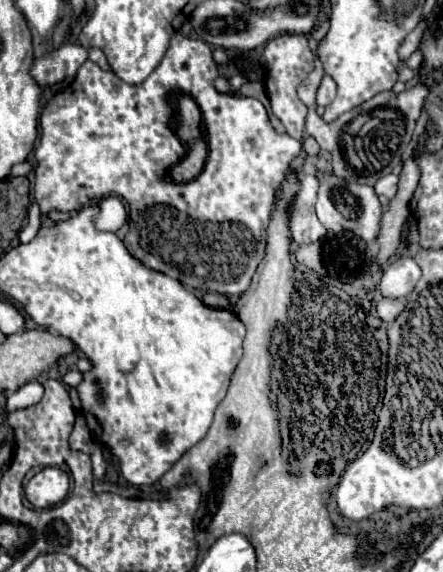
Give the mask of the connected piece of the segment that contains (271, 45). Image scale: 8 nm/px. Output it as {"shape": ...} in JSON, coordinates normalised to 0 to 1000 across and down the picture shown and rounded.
{"shape":[[[634,59],[621,68],[612,68],[598,82],[598,114],[603,114],[603,142],[598,142],[598,156],[603,156],[603,170],[612,177],[612,191],[616,198],[634,208],[634,215],[643,219],[648,233],[666,243],[684,243],[684,226],[688,226],[688,201],[693,201],[693,187],[675,177],[670,170],[670,149],[693,135],[693,128],[707,121],[707,93],[698,86],[693,65],[670,59]]]}

